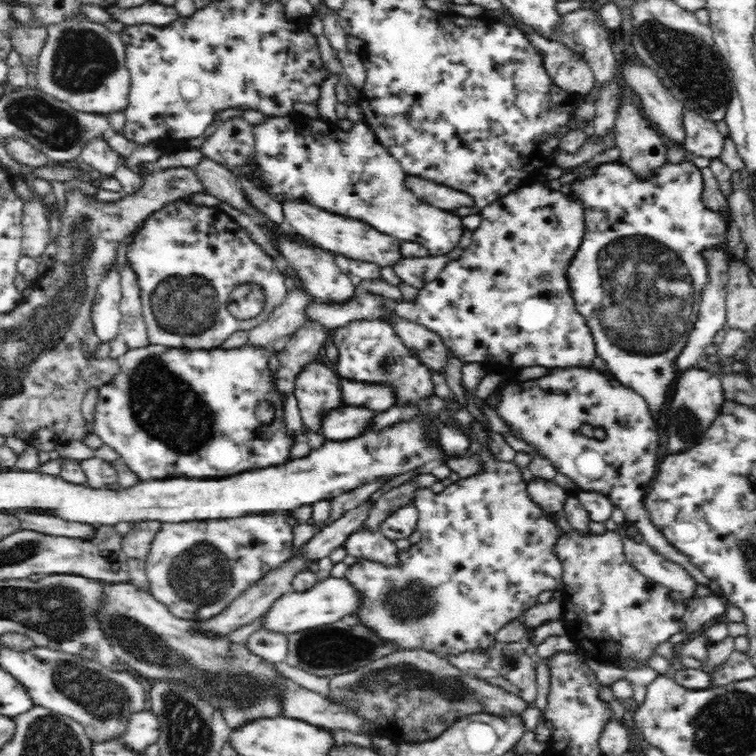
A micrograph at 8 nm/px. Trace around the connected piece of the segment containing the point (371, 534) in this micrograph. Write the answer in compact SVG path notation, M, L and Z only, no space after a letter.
M366 524L350 533L342 547L350 556L374 559L388 565L397 561L398 550L394 542L386 538L382 531L370 529Z

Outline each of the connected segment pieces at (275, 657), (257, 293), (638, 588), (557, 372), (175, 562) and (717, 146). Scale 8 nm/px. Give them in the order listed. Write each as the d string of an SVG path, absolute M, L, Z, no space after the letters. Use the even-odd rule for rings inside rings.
M262 628L251 634L245 646L252 655L264 662L270 662L270 664L285 662L288 652L288 635L273 634Z
M252 283L236 287L228 300L228 310L236 318L244 320L258 316L264 305L264 293L260 287Z
M578 529L568 530L568 532L563 533L556 539L556 542L553 546L554 554L560 559L563 568L562 580L564 582L564 588L560 592L558 598L561 600L561 603L564 607L564 614L562 618L562 623L566 628L566 634L570 637L571 641L576 647L579 648L580 652L585 657L591 657L595 660L602 660L606 663L614 664L622 669L624 669L620 664L623 664L627 659L634 659L642 665L646 665L647 661L654 655L654 648L658 644L668 642L668 640L677 633L682 632L682 624L679 621L679 618L684 612L684 604L674 604L667 595L669 589L659 582L649 579L647 576L644 576L642 573L638 572L626 559L623 555L622 543L621 543L620 534L612 530L604 530L600 534L593 534L591 531L579 531Z
M593 366L590 367L568 367L565 369L552 369L548 374L537 379L530 379L524 382L513 381L502 388L502 400L496 406L502 419L510 423L513 430L517 431L516 438L521 438L535 448L530 456L540 454L552 461L557 472L568 476L578 489L598 490L604 493L613 506L617 506L624 512L625 522L636 526L643 541L654 547L658 553L666 559L676 562L684 567L684 570L693 578L698 585L706 585L711 589L711 594L723 596L719 584L706 576L706 573L699 566L692 562L687 554L680 552L660 532L659 527L653 523L648 516L647 510L643 507L643 498L648 491L656 469L658 458L658 437L654 415L643 395L635 390L616 382L609 373L600 372ZM582 426L592 426L604 431L602 440L588 438L582 434Z
M273 510L242 518L192 519L184 522L161 522L145 561L150 581L148 592L165 604L178 618L197 621L221 613L234 599L269 570L280 566L292 555L294 527L290 526L291 510Z
M683 110L682 124L685 132L684 151L696 157L718 159L722 154L723 138L716 122L708 120L692 110Z

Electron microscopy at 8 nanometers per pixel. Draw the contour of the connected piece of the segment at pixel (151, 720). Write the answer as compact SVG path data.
M140 710L126 716L126 720L124 732L118 738L124 746L144 749L157 741L160 732L155 714L148 710Z

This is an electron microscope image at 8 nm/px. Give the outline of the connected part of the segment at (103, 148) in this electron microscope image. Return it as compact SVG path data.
M96 138L88 144L78 162L94 167L102 176L114 176L119 170L121 160L122 157L110 147L107 138Z

